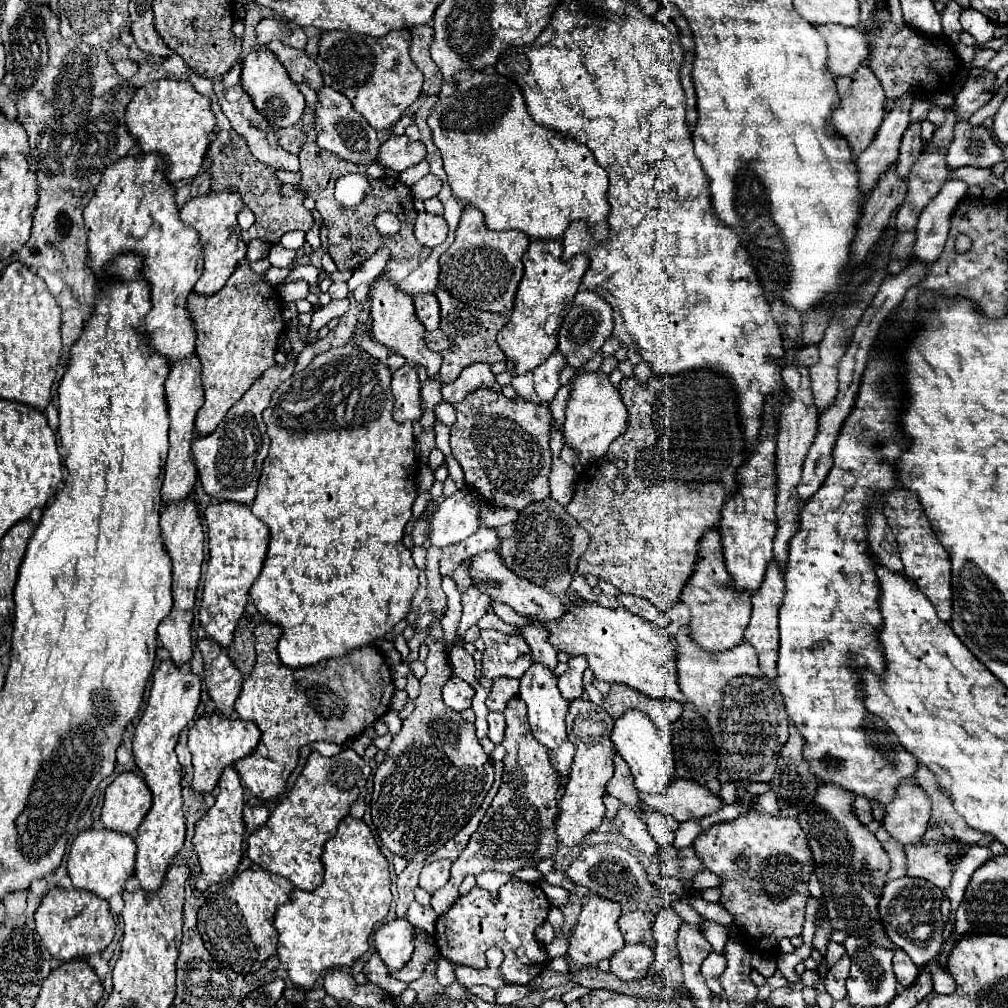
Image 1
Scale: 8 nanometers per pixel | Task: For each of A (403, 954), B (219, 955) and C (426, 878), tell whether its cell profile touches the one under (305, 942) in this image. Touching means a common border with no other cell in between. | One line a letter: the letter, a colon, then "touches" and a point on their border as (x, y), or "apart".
A: touches (374, 931)
B: touches (273, 920)
C: apart

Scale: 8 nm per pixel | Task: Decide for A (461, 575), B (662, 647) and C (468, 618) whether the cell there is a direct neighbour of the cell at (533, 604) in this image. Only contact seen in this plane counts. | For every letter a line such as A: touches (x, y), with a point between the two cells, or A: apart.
A: touches (469, 575)
B: touches (558, 617)
C: touches (483, 591)

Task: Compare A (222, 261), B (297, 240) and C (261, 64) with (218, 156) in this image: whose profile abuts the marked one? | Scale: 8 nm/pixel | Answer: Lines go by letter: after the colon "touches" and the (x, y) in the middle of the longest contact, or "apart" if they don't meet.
A: touches (231, 190)
B: touches (291, 231)
C: apart

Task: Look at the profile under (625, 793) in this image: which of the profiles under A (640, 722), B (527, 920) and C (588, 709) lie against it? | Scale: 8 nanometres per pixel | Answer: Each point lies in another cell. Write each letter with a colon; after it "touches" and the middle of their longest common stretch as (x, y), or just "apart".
A: touches (629, 770)
B: apart
C: touches (612, 772)

